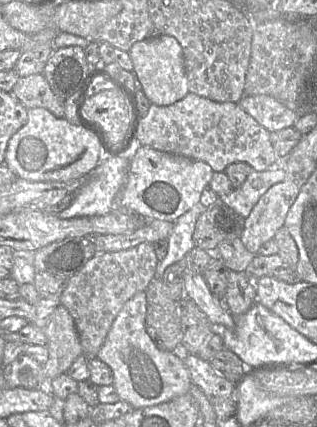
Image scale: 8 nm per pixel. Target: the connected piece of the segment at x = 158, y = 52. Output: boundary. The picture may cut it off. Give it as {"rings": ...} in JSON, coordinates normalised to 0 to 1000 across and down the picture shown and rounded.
{"rings":[[[502,82],[426,98],[404,124],[420,145],[426,180],[476,244],[533,248],[593,220],[577,117],[546,84]]]}

